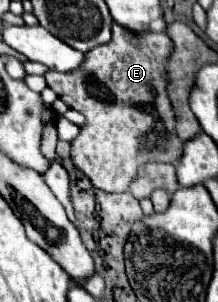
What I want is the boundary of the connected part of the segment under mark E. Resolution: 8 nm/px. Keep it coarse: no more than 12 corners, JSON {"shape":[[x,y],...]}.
{"shape":[[112,22],[110,44],[46,84],[86,118],[70,158],[126,192],[178,164],[164,32]]}

